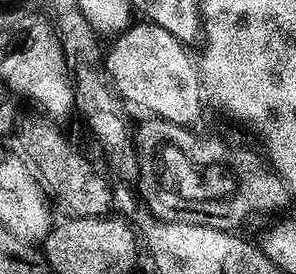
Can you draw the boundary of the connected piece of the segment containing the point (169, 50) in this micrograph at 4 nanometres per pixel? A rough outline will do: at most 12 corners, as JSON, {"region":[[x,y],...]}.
{"region":[[133,22],[102,67],[117,96],[183,127],[200,115],[189,48]]}

